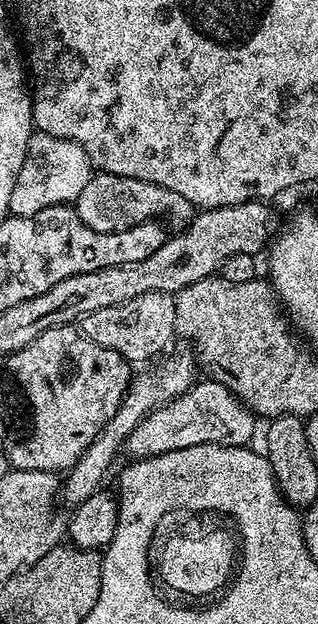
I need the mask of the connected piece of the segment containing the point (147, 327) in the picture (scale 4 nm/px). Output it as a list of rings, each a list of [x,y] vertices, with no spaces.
[[[171,292],[138,294],[138,298],[130,298],[130,302],[106,306],[106,310],[86,314],[78,322],[78,327],[86,338],[90,338],[90,342],[98,342],[98,346],[106,346],[106,350],[122,354],[124,360],[152,360],[165,351],[163,348],[172,339],[177,339],[176,297]]]

